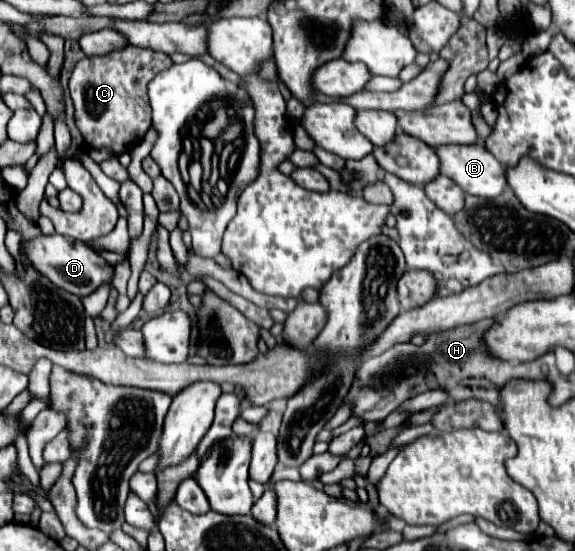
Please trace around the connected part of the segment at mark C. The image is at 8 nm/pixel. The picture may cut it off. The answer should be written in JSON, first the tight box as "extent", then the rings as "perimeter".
{"extent":[70,46,172,156],"perimeter":[[[126,46],[118,52],[110,52],[108,56],[92,56],[92,58],[84,58],[76,64],[72,78],[70,78],[70,94],[74,100],[74,118],[76,118],[76,126],[84,138],[84,144],[88,144],[90,148],[104,148],[108,146],[108,150],[112,150],[114,156],[120,156],[124,152],[130,152],[146,134],[148,126],[152,124],[152,108],[148,102],[148,84],[150,80],[168,70],[172,66],[172,58],[164,52],[156,52],[150,48],[136,48],[136,46]]]}

